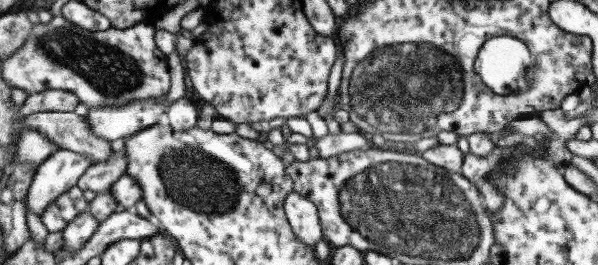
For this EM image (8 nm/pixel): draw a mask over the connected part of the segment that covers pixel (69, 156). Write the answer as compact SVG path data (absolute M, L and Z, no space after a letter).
M62 148L49 155L37 167L34 174L27 195L27 209L40 217L52 201L71 187L76 186L80 176L84 175L84 172L92 165L93 163L85 155Z

